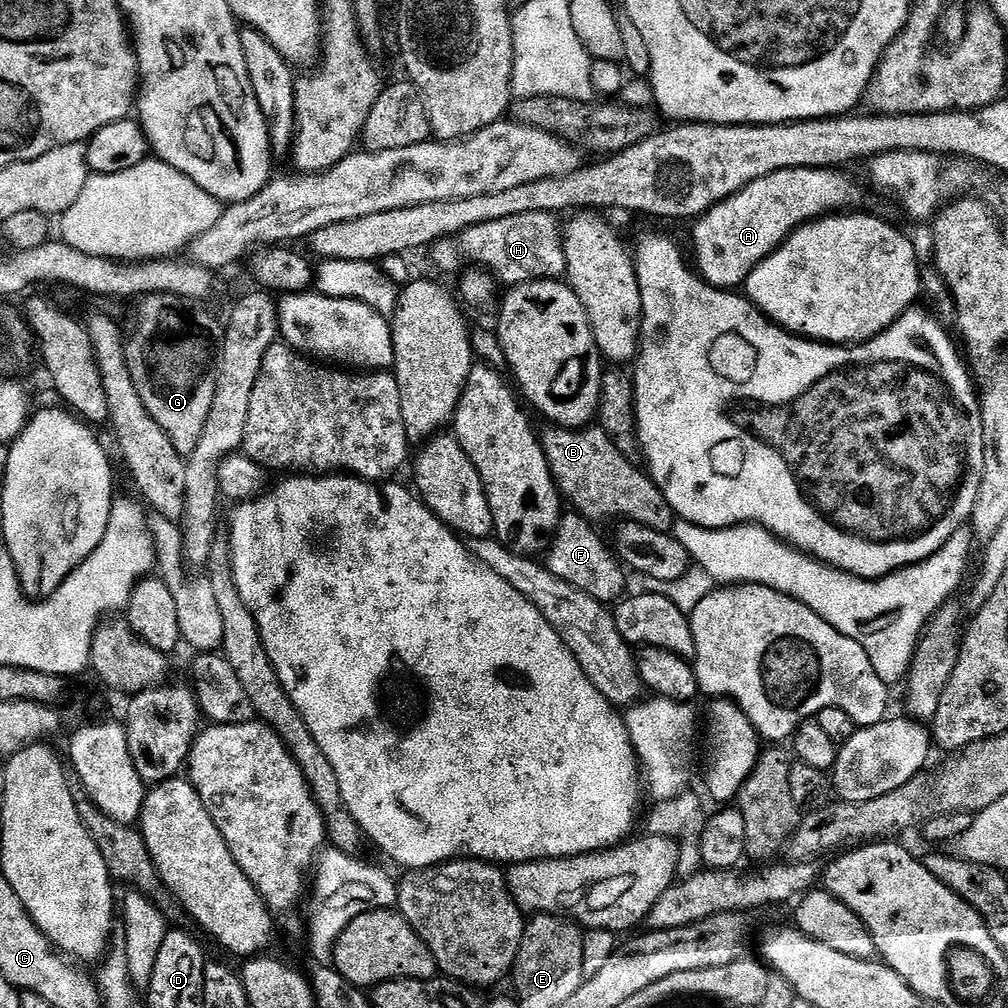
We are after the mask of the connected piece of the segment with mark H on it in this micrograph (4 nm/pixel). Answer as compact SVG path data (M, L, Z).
M535 212L534 214L514 214L514 218L498 218L498 222L482 222L482 226L467 228L455 239L439 240L430 249L432 260L444 272L461 271L460 256L469 260L469 265L479 266L496 277L501 285L525 284L531 280L560 280L567 273L566 254L562 224L553 213Z

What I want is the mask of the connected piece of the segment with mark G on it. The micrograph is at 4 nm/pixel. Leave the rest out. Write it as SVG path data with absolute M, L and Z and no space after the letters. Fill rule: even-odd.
M159 292L143 297L139 304L136 316L140 319L140 325L132 337L127 337L124 349L130 378L134 382L134 390L138 390L138 398L142 398L142 406L150 410L150 418L166 430L166 438L174 442L174 450L187 458L198 446L198 438L202 438L202 429L206 427L206 418L210 415L210 406L214 406L216 361L226 339L226 328L204 309L207 307L174 294Z

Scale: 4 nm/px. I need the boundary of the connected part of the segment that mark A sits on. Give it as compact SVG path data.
M830 168L778 170L750 182L730 198L715 204L709 212L702 213L691 225L692 252L696 255L694 268L700 279L715 288L739 289L739 284L741 287L748 275L803 224L863 205L860 203L864 192L859 182L842 173Z

